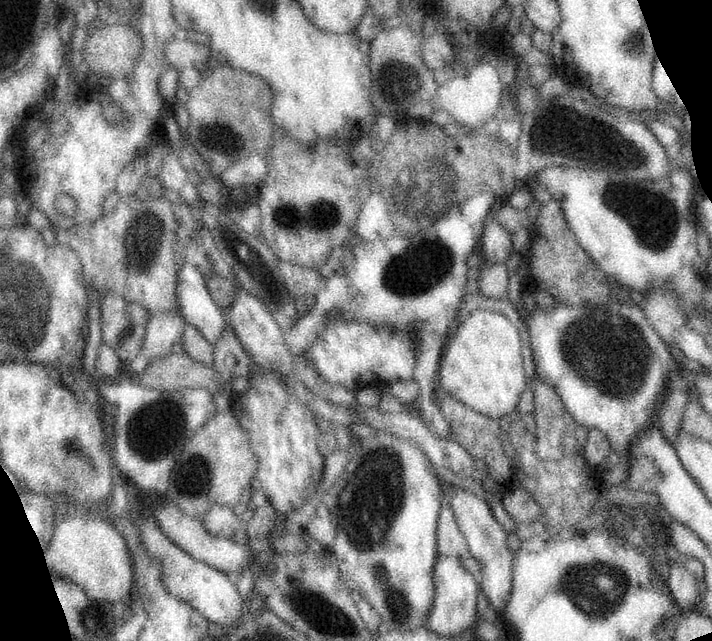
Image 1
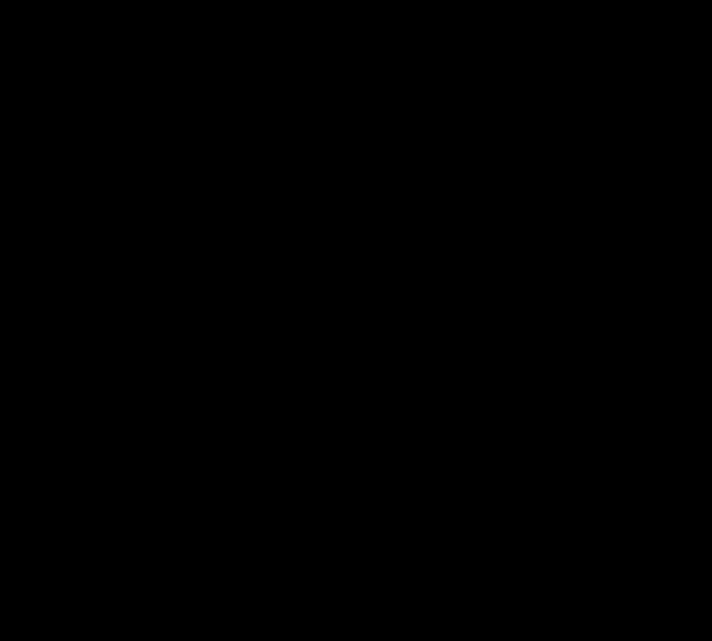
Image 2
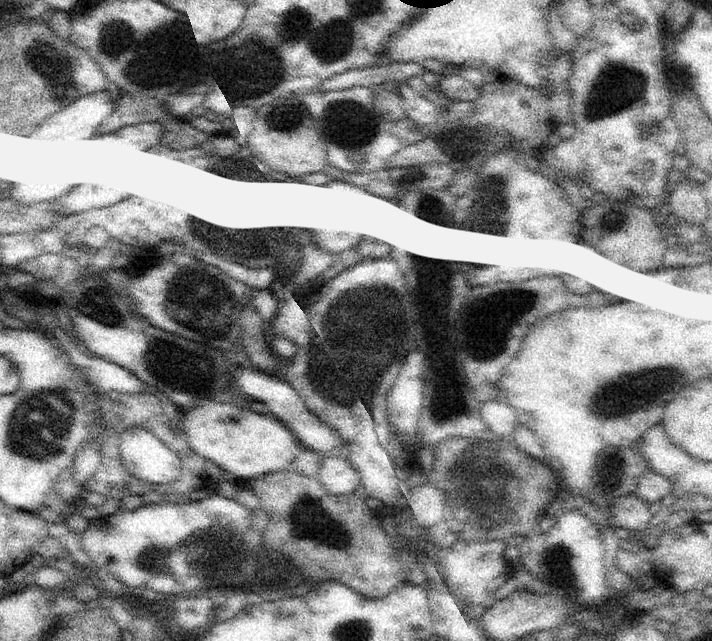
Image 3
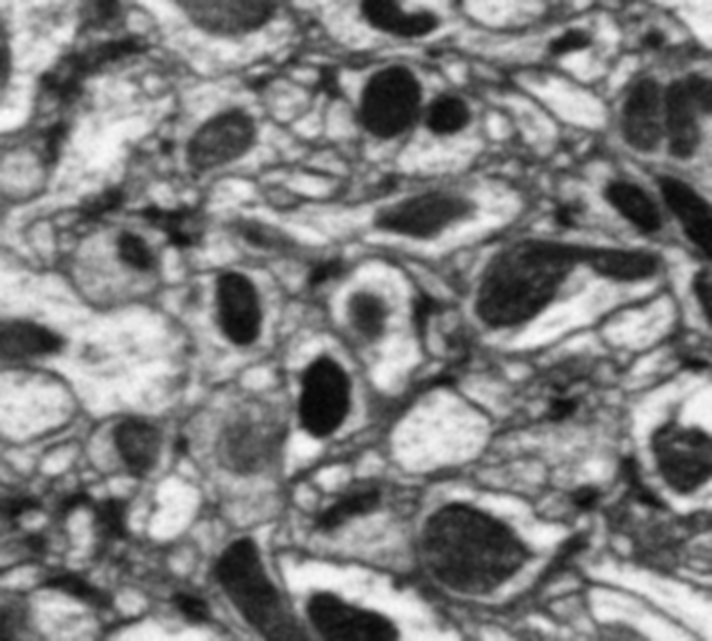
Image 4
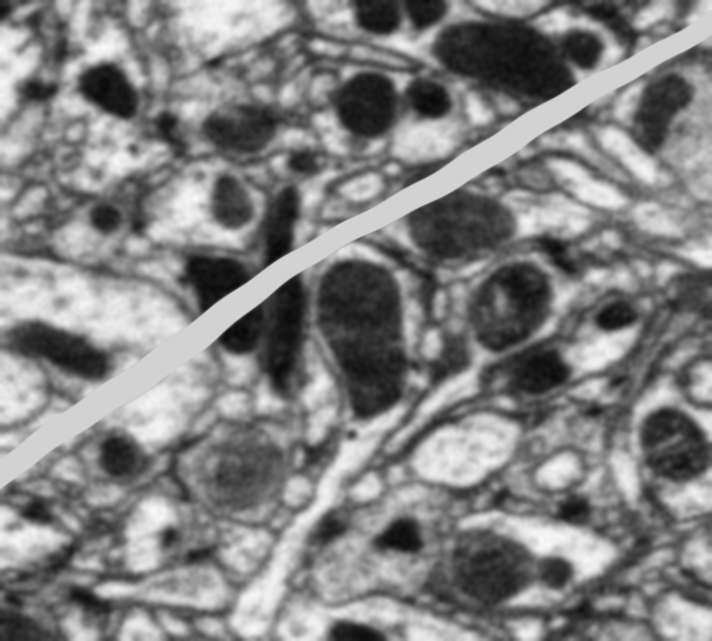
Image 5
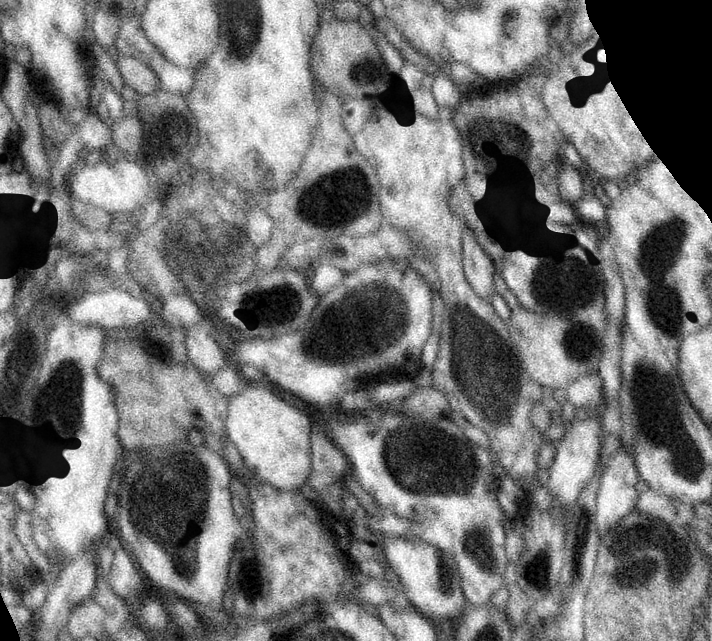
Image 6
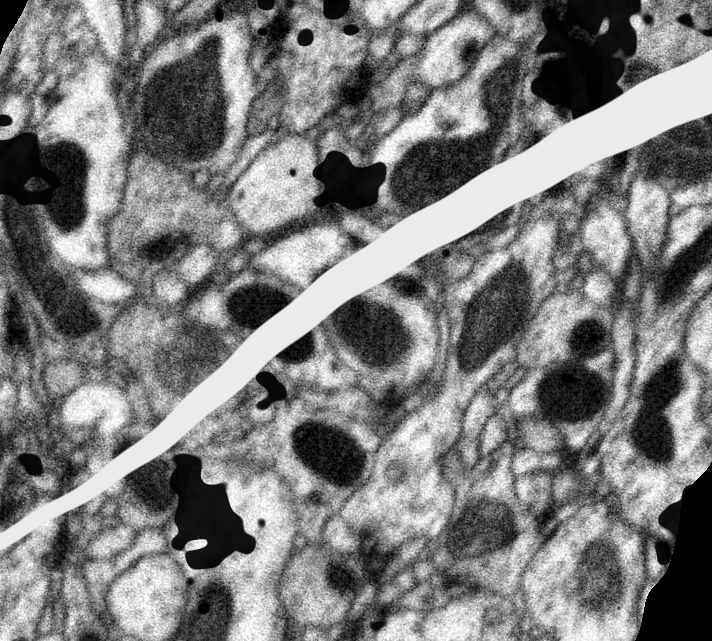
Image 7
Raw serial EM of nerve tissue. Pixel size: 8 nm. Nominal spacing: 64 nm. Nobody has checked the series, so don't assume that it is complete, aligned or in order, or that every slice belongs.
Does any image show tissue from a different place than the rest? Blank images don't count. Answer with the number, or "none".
none

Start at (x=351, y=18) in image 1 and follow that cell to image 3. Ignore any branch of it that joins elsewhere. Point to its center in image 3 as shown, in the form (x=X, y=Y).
(x=710, y=419)

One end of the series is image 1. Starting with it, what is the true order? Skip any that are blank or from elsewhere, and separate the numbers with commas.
1, 4, 7, 6, 5, 3

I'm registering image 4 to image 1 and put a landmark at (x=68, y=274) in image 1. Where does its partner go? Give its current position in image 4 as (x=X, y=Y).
(x=219, y=64)

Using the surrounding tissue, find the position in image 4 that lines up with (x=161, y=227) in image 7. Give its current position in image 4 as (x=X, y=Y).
(x=353, y=522)

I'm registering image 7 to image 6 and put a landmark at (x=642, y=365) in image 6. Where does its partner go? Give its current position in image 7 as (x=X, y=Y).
(x=651, y=324)

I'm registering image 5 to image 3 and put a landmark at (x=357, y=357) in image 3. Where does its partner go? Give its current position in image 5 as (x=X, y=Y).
(x=365, y=337)

